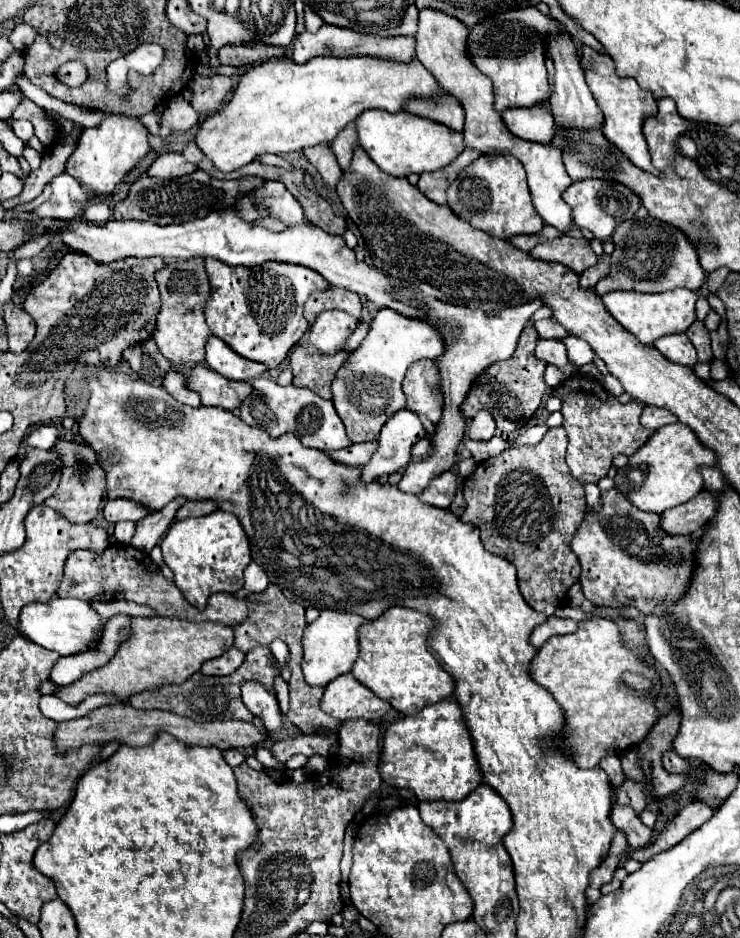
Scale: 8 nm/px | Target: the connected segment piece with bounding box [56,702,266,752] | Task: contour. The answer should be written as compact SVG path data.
M124 702L124 704L114 704L114 706L102 706L78 720L60 722L56 728L56 746L60 752L66 752L82 744L92 744L92 742L102 744L110 740L120 740L122 744L128 744L128 746L148 746L154 742L158 732L172 734L184 744L216 746L220 750L248 748L266 738L266 730L258 730L250 722L196 722L192 718L184 718L172 712L164 712L164 710L136 710L128 702Z

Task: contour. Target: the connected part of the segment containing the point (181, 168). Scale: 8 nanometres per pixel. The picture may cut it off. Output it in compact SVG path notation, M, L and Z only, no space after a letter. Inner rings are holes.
M149 133L148 141L153 149L160 152L160 156L152 162L152 166L146 172L148 176L178 178L178 176L184 176L184 174L192 174L196 170L196 166L192 166L190 162L186 162L184 154L168 150L168 144L166 144L164 138Z

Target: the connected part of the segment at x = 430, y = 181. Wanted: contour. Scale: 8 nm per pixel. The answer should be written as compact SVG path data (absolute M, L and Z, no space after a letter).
M464 150L452 164L434 170L434 172L424 172L420 174L420 182L418 182L418 190L432 202L436 204L446 204L446 190L448 186L458 178L458 174L476 158L480 156L480 152L476 150Z

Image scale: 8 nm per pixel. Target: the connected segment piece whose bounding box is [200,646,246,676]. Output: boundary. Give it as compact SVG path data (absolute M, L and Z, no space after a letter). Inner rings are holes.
M234 646L230 650L226 650L220 658L214 658L214 660L208 660L204 662L202 666L202 674L204 676L228 676L232 674L238 666L242 666L246 654L242 650L236 650Z

